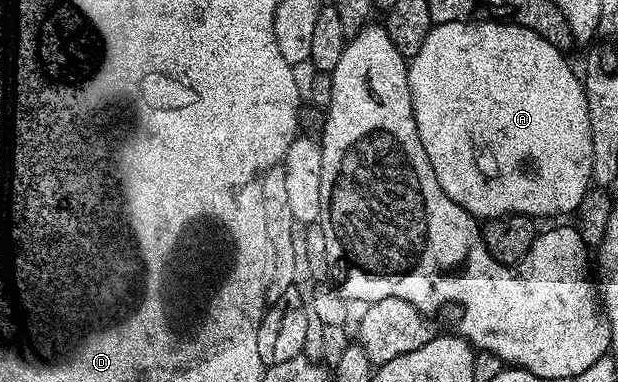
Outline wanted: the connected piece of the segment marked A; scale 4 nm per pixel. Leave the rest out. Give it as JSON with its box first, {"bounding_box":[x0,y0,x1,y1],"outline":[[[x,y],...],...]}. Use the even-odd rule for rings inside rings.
{"bounding_box":[407,20,593,220],"outline":[[[472,20],[470,22],[440,22],[432,25],[425,36],[425,44],[416,54],[410,55],[407,75],[409,76],[409,92],[413,102],[413,116],[417,124],[417,132],[421,136],[421,144],[425,148],[425,156],[429,156],[429,164],[433,168],[433,176],[437,176],[437,184],[453,200],[453,204],[461,204],[465,212],[474,218],[486,220],[503,218],[507,214],[528,214],[530,218],[542,220],[550,214],[574,215],[587,191],[592,189],[591,173],[593,172],[593,136],[589,128],[589,104],[585,96],[583,79],[573,67],[567,63],[568,55],[562,50],[553,48],[549,40],[537,36],[524,26],[512,22],[498,20]]]}

